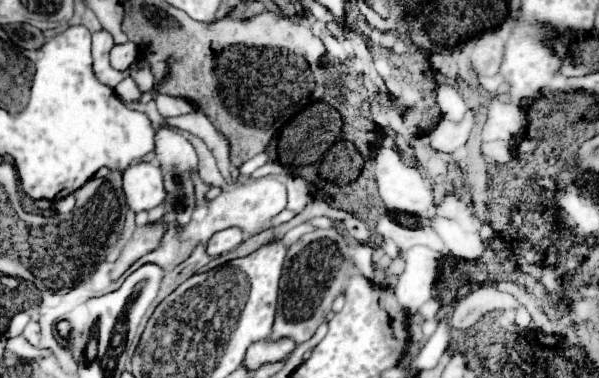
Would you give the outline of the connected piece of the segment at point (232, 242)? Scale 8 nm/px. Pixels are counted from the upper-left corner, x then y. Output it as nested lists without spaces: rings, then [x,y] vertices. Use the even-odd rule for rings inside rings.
[[[226,228],[226,230],[216,232],[206,242],[206,252],[208,252],[208,256],[220,256],[220,254],[234,250],[242,240],[244,240],[244,234],[238,228]]]

